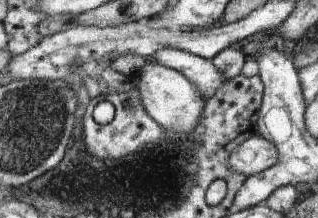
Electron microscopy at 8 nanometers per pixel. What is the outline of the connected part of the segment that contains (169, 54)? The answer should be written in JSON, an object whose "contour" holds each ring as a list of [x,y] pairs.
{"contour":[[[162,48],[154,54],[152,59],[187,76],[200,90],[204,100],[210,100],[226,80],[211,59],[205,59],[183,50]]]}

